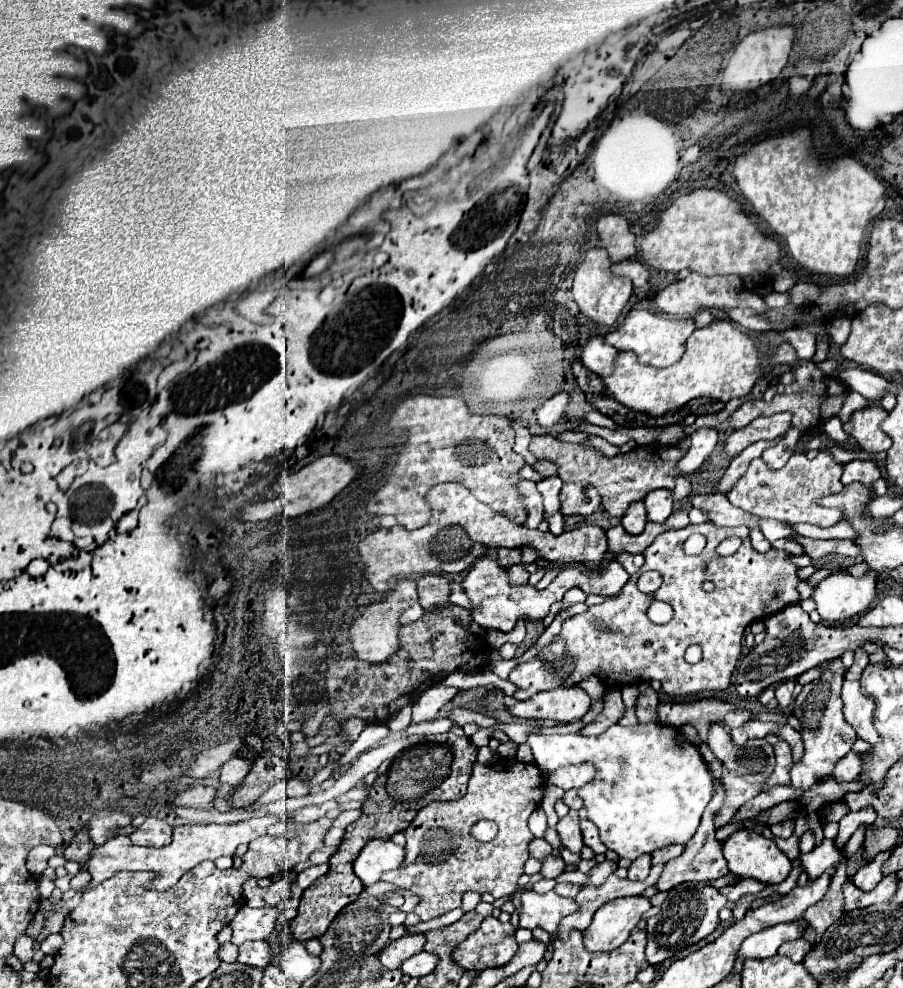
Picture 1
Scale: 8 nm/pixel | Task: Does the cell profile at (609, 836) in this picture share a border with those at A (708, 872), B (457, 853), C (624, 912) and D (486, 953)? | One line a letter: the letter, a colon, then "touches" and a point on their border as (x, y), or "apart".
A: touches (700, 820)
B: touches (539, 767)
C: apart
D: apart

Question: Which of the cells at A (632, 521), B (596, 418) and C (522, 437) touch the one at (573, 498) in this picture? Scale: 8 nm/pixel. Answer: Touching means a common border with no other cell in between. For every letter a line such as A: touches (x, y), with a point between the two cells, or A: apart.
A: apart
B: apart
C: apart

